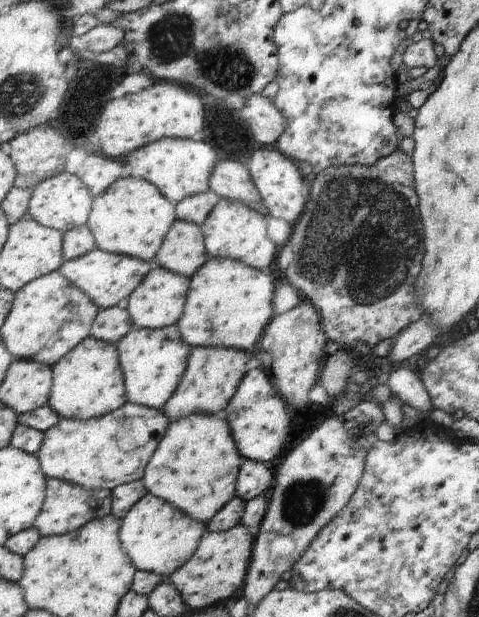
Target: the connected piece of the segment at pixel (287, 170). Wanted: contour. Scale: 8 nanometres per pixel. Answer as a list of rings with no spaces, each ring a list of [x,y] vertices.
[[[258,149],[252,154],[247,164],[250,176],[265,205],[268,207],[271,217],[285,220],[287,223],[295,225],[305,213],[306,203],[309,203],[308,193],[306,193],[306,183],[302,179],[302,173],[298,171],[296,162],[286,155],[282,155],[279,149]]]

